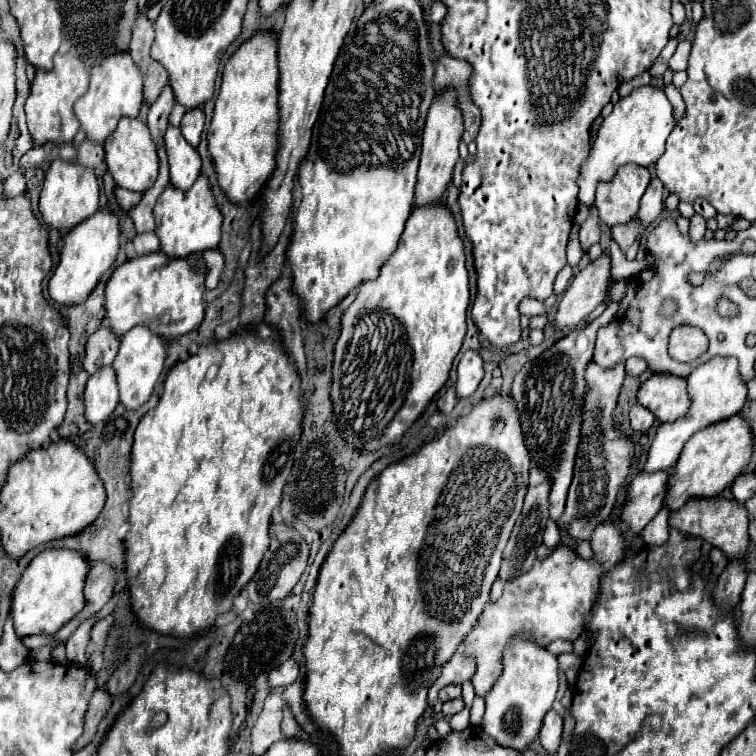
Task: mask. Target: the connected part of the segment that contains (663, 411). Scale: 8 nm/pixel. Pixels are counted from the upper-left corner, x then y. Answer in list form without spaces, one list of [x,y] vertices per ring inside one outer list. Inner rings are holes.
[[[654,373],[638,391],[638,403],[650,409],[662,423],[676,421],[690,409],[686,379],[670,373]]]

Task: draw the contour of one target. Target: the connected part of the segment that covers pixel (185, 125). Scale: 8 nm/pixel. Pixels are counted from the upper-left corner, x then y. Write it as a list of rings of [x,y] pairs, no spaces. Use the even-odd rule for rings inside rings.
[[[200,107],[188,109],[186,115],[182,117],[180,129],[182,129],[184,139],[186,139],[192,147],[198,147],[200,135],[202,135],[202,129],[204,129],[204,113],[202,113],[202,109],[200,109]]]

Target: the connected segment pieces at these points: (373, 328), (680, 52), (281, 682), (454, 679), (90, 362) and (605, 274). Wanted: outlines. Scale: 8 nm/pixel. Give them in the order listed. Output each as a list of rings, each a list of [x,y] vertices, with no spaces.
[[[438,203],[438,207],[414,207],[406,229],[400,237],[400,245],[396,253],[384,263],[380,269],[380,275],[374,281],[364,281],[358,287],[358,295],[354,303],[346,309],[342,315],[342,333],[336,341],[334,349],[334,369],[332,369],[332,403],[334,403],[334,413],[336,413],[336,425],[340,429],[340,435],[358,451],[376,451],[382,445],[390,445],[402,437],[402,433],[420,417],[420,413],[426,409],[426,405],[432,401],[432,397],[438,393],[438,389],[446,383],[448,371],[452,367],[454,357],[458,355],[458,349],[462,345],[462,339],[466,335],[466,309],[470,303],[470,291],[468,291],[468,273],[466,273],[466,257],[464,257],[464,243],[458,237],[456,231],[456,221],[450,213],[448,207]]]
[[[680,41],[676,53],[674,53],[672,59],[670,59],[670,69],[672,69],[672,71],[682,71],[682,69],[688,67],[690,49],[692,49],[692,41]]]
[[[288,659],[270,673],[268,683],[270,683],[270,687],[286,687],[286,685],[294,683],[296,677],[298,677],[298,663],[294,659]]]
[[[458,649],[452,659],[444,665],[442,675],[432,683],[430,691],[428,691],[428,703],[434,705],[434,701],[438,700],[438,691],[446,685],[462,685],[464,681],[470,681],[474,675],[474,661],[462,655],[462,649]]]
[[[106,323],[100,325],[98,331],[94,331],[86,343],[86,355],[84,355],[84,369],[92,375],[102,365],[112,365],[116,351],[118,351],[120,339],[106,327]]]
[[[604,251],[598,259],[590,261],[570,283],[570,287],[566,289],[566,293],[562,295],[560,303],[558,303],[558,311],[556,311],[556,319],[554,323],[558,327],[576,327],[580,321],[584,321],[606,297],[608,289],[612,283],[612,261],[610,255]]]

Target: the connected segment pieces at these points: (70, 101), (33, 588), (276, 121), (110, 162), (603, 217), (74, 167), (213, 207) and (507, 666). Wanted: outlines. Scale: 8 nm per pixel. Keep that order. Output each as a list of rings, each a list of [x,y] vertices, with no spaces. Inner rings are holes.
[[[57,51],[54,55],[54,67],[50,71],[44,71],[44,69],[36,71],[36,77],[30,87],[30,95],[24,105],[28,129],[30,129],[30,135],[36,141],[36,145],[44,145],[48,141],[64,143],[64,141],[74,139],[74,135],[80,129],[80,123],[74,115],[72,105],[76,103],[76,99],[80,99],[86,93],[88,79],[90,79],[90,75],[82,63],[82,59],[72,53],[58,53]]]
[[[44,549],[38,553],[12,591],[12,619],[16,635],[54,635],[62,625],[74,619],[74,615],[86,607],[84,581],[88,567],[88,559],[72,549]]]
[[[256,31],[244,41],[224,65],[220,93],[208,133],[218,183],[234,203],[256,199],[276,167],[280,147],[280,105],[278,105],[278,39],[272,31]]]
[[[122,117],[118,121],[118,127],[104,141],[104,151],[106,151],[104,161],[108,165],[108,173],[114,177],[114,181],[120,187],[142,193],[150,185],[154,185],[154,181],[158,177],[158,155],[156,155],[156,145],[150,137],[146,123],[142,123],[140,119]]]
[[[628,163],[618,169],[618,175],[610,183],[598,183],[596,187],[596,209],[600,221],[608,227],[618,223],[628,223],[636,217],[640,207],[640,197],[650,183],[650,173],[646,167]]]
[[[56,159],[50,163],[44,183],[42,183],[40,213],[42,213],[44,221],[48,225],[52,225],[54,229],[68,231],[74,225],[78,225],[80,221],[94,215],[94,211],[98,211],[98,195],[100,195],[100,185],[98,185],[98,177],[92,167],[84,167],[74,161]]]
[[[200,175],[190,187],[190,191],[178,191],[178,187],[166,187],[158,197],[154,207],[156,217],[156,235],[160,239],[162,251],[168,257],[186,257],[190,253],[200,253],[206,249],[216,249],[220,243],[222,229],[222,211],[218,211],[218,203],[212,195],[210,181],[206,175]]]
[[[516,639],[502,653],[502,675],[486,695],[482,729],[502,747],[524,751],[538,735],[542,717],[552,707],[558,691],[558,659],[546,647],[528,639]]]

